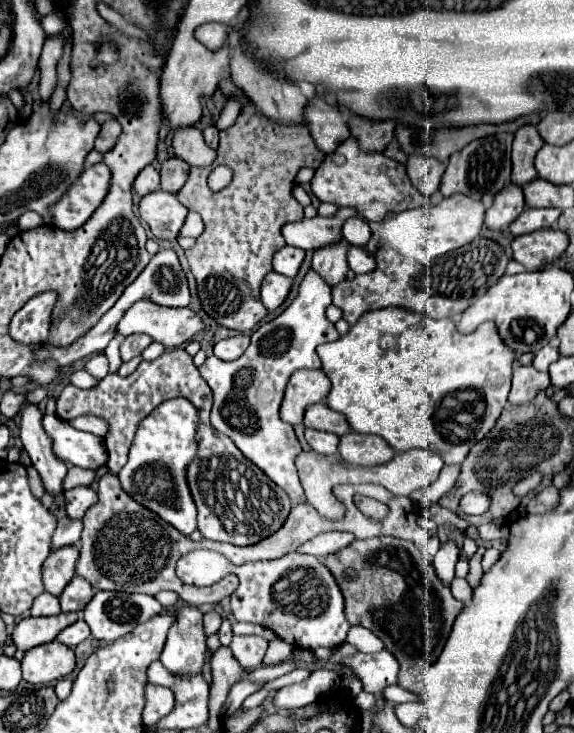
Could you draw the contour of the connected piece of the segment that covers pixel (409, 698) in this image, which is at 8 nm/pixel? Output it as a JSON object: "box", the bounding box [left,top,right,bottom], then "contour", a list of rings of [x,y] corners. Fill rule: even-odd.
{"box":[385,684,419,704],"contour":[[[393,684],[391,688],[385,688],[385,696],[389,702],[393,704],[401,704],[401,702],[417,702],[419,696],[415,696],[413,692],[407,692],[403,688],[399,688],[397,684]]]}

